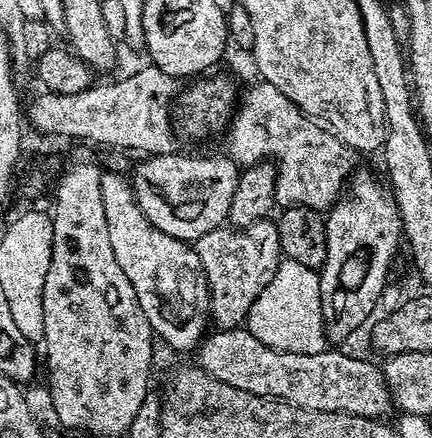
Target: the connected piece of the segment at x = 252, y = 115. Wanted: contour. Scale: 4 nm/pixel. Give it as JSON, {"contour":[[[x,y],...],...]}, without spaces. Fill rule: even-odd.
{"contour":[[[256,82],[245,96],[243,93],[226,128],[227,134],[226,152],[237,164],[255,164],[258,158],[275,158],[278,161],[275,197],[280,206],[300,205],[317,210],[331,208],[357,167],[357,153],[335,132],[313,119],[286,98],[286,94],[263,82]]]}

